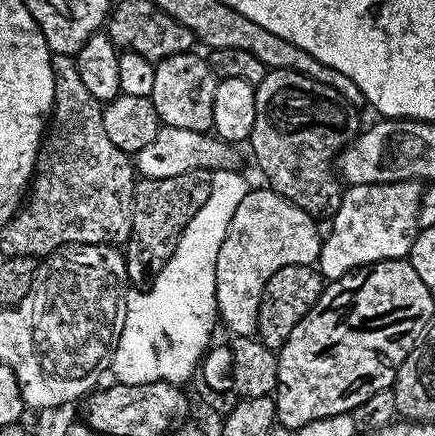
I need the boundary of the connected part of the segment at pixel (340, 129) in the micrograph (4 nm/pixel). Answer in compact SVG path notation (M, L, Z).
M268 69L266 76L255 87L255 119L249 139L251 154L259 165L261 173L267 177L266 185L285 196L297 208L307 214L319 216L324 210L327 216L334 215L341 200L341 182L333 165L342 150L356 138L361 130L360 111L344 100L341 92L329 88L304 74L292 70Z

